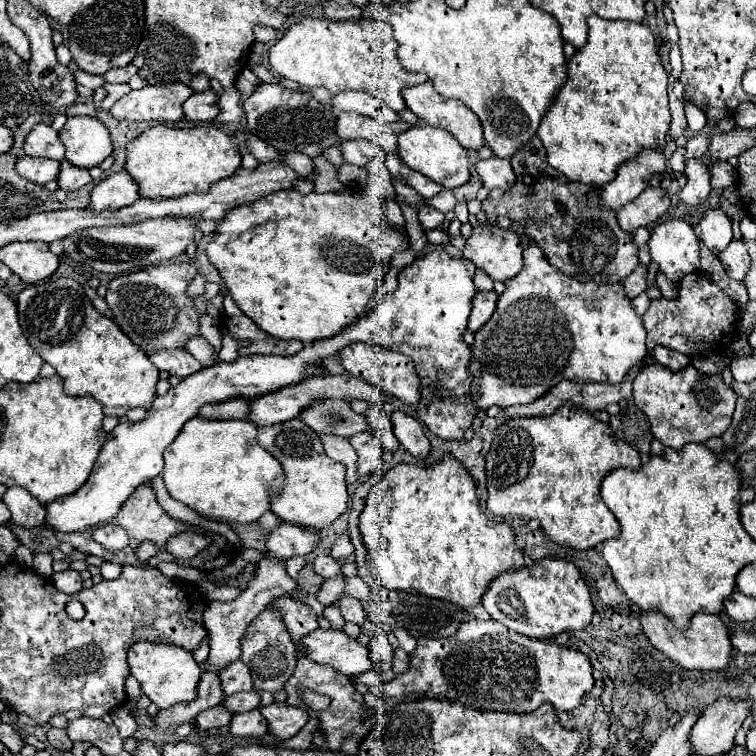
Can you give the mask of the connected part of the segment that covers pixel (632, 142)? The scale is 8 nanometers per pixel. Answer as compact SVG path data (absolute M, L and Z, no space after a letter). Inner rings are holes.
M590 17L588 19L588 25L590 25L590 31L588 31L588 43L586 47L582 47L580 51L576 51L576 55L568 61L568 81L566 85L562 87L562 91L558 91L550 111L542 117L540 121L540 127L538 127L538 137L542 141L542 145L546 147L546 153L548 153L548 163L562 171L570 181L578 181L578 183L584 183L584 185L606 185L614 179L618 167L626 161L634 161L640 151L644 149L664 149L666 145L666 133L670 129L670 109L668 109L668 75L666 75L666 69L660 61L660 55L656 51L656 41L654 41L654 35L652 31L644 25L644 23L632 23L632 21L608 21L608 19L600 19L600 17Z

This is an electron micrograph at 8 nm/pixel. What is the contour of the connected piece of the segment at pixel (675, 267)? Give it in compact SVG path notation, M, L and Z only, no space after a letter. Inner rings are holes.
M682 219L660 223L652 229L650 255L664 277L678 283L684 275L700 269L700 245L692 225Z

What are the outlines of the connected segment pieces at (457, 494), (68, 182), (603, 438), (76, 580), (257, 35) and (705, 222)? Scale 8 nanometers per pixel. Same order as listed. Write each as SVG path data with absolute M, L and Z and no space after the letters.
M446 455L444 461L434 467L416 467L406 463L392 467L370 489L358 529L368 553L370 571L386 589L444 599L464 609L478 605L492 579L502 575L502 571L524 567L522 553L514 545L512 527L504 521L492 521L480 511L474 481L452 455Z
M62 161L56 181L58 181L58 189L74 191L74 189L80 189L82 185L90 183L92 177L90 177L88 169L78 169L78 167L72 167L68 161Z
M572 405L560 407L556 415L550 417L536 417L536 419L508 419L498 425L492 447L486 455L486 473L488 473L488 513L492 517L504 519L506 515L520 517L524 521L536 519L540 527L550 537L552 543L562 547L572 547L576 551L594 549L600 543L614 539L620 535L620 525L610 509L604 505L600 497L600 483L602 479L618 469L638 469L642 465L640 455L630 445L618 445L610 433L606 423L594 419Z
M66 569L62 573L54 573L52 583L58 591L62 591L66 595L74 595L82 589L82 579L80 579L78 571L72 571L72 569Z
M254 27L254 38L256 42L268 43L276 39L276 31L270 27Z
M720 209L704 211L700 221L700 239L712 251L720 253L732 241L732 223Z

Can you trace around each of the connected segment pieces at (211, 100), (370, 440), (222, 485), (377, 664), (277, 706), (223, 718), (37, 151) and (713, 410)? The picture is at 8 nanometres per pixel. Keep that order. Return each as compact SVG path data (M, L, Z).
M208 89L204 93L192 93L182 105L184 117L194 123L210 123L220 113L216 101L218 99L212 89Z
M362 431L358 435L354 435L350 439L350 445L356 449L358 453L358 473L360 475L370 475L376 473L380 469L380 459L382 459L382 445L380 441L370 433L370 431Z
M192 417L184 423L180 435L164 451L162 479L172 499L188 505L202 517L224 521L224 523L254 523L266 511L270 511L270 501L284 487L284 473L280 463L256 443L256 427L244 421L204 421Z
M376 631L370 645L368 645L368 651L370 651L370 659L374 663L374 669L378 673L384 673L388 669L392 669L392 645L388 643L386 635L382 631Z
M272 703L262 707L260 713L268 721L268 731L276 739L290 739L294 737L308 721L308 713L300 707L290 707L286 703Z
M216 705L208 711L202 711L198 717L196 717L196 727L198 729L214 729L214 727L224 727L228 725L232 719L232 715L222 707L222 705Z
M38 123L32 127L30 135L24 141L22 151L30 157L48 157L48 159L64 159L64 147L58 141L58 133L46 125Z
M648 363L642 367L632 385L636 407L652 423L654 437L670 449L682 449L686 443L704 443L710 437L720 437L732 421L736 393L722 381L722 375L706 375L688 365L680 371L664 369Z

